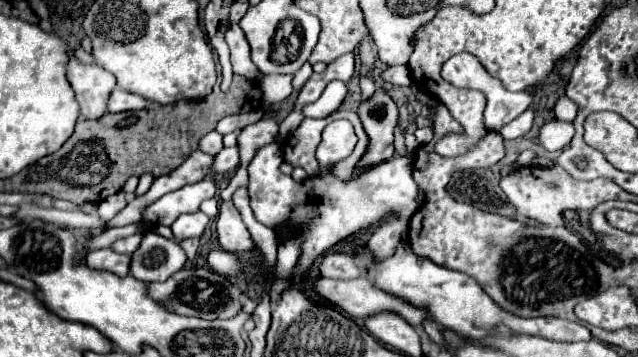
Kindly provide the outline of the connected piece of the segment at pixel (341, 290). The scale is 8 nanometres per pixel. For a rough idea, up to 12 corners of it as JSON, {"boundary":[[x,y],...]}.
{"boundary":[[368,277],[318,279],[314,293],[356,319],[394,311],[418,329],[424,309]]}

